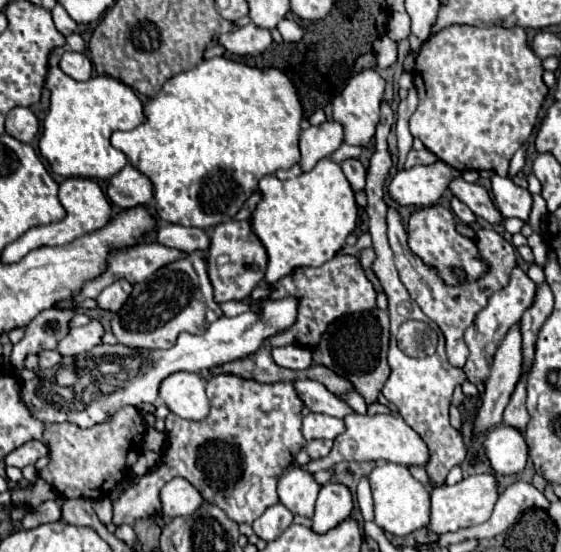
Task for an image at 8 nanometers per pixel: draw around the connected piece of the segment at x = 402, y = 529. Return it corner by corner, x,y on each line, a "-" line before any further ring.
379,463
369,475
373,501
375,501
375,523
391,535
409,535
429,525
429,489
421,485
405,465

